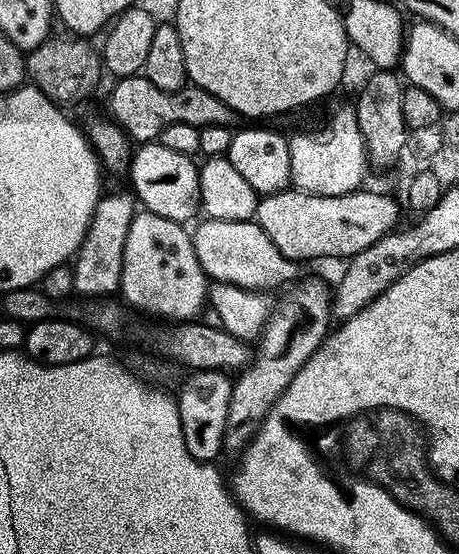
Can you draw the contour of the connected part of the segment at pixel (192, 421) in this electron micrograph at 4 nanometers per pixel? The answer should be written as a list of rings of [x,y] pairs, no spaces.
[[[198,369],[188,375],[189,379],[176,398],[184,443],[196,461],[213,463],[225,449],[227,407],[231,403],[233,381],[228,372],[220,369]]]

